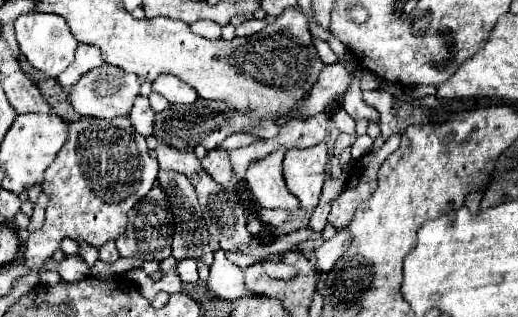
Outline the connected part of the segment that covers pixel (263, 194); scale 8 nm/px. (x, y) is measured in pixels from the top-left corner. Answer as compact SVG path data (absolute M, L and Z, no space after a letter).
M279 147L277 151L253 161L247 169L245 179L261 207L287 209L289 213L295 213L299 209L299 201L295 195L289 193L281 171L285 151L285 147Z

